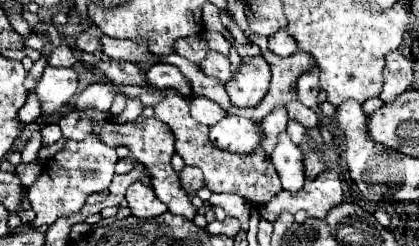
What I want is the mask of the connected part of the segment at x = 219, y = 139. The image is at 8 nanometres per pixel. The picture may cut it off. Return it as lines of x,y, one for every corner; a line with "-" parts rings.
225,116
217,126
213,126
211,140
217,148
235,154
249,154
259,144
255,122
239,116

